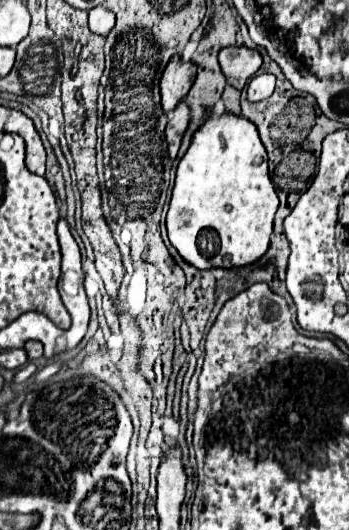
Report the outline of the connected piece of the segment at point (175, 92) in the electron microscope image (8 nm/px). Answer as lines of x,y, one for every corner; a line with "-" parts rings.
174,56
160,80
160,94
162,94
162,110
172,112
180,100
188,94
192,80
196,78
196,64
194,62
182,62
180,56

